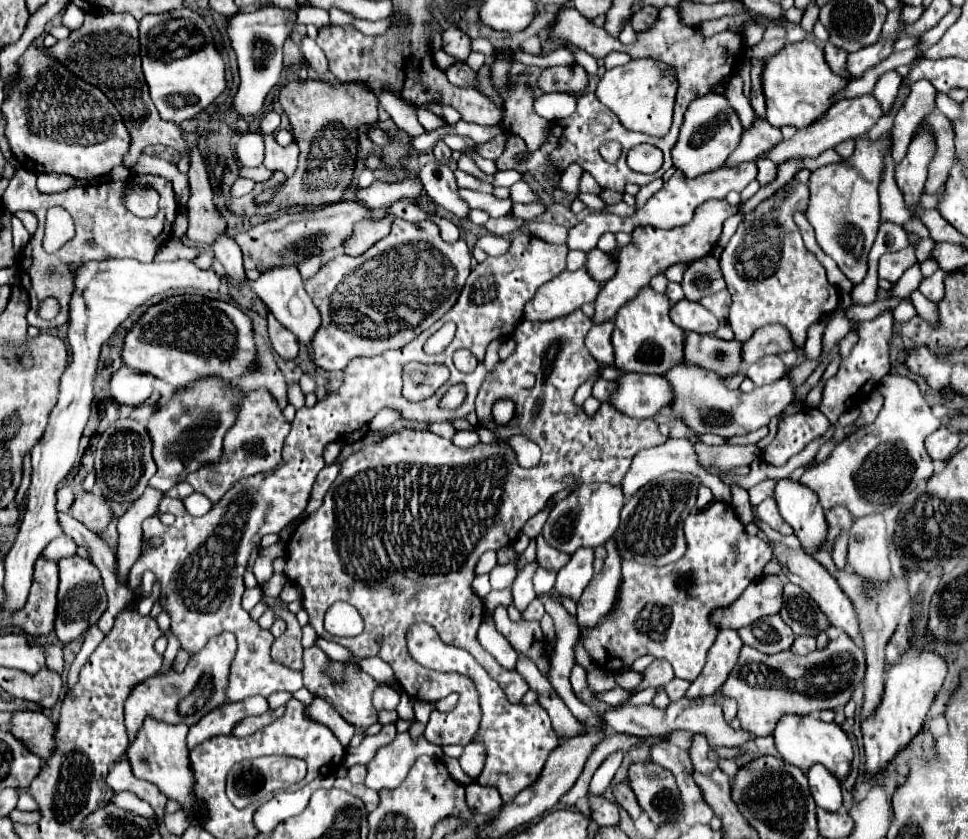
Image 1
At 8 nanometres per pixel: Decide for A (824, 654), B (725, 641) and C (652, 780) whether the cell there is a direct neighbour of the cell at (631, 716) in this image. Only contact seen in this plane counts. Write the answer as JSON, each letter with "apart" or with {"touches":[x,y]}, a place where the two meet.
{"A":{"touches":[749,732]},"B":{"touches":[701,697]},"C":"apart"}

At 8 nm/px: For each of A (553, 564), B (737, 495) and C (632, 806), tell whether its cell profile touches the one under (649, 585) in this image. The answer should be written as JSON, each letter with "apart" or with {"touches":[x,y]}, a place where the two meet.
{"A":"apart","B":{"touches":[736,515]},"C":"apart"}

